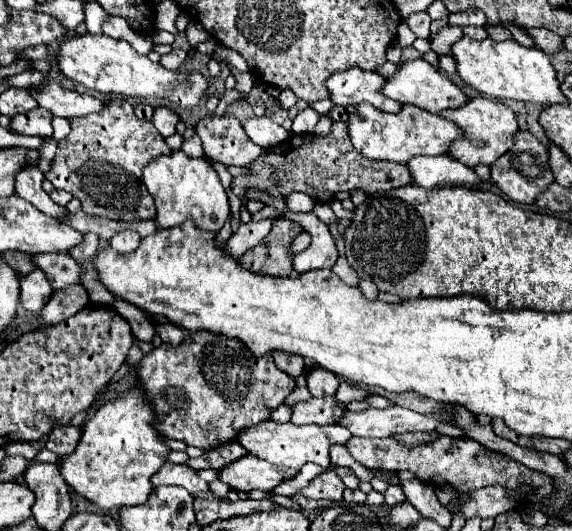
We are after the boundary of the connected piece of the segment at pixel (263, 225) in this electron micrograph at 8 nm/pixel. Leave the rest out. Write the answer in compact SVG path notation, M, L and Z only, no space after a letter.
M264 219L241 225L227 241L225 254L231 255L231 257L242 256L248 249L255 247L268 235L272 222L273 219Z

